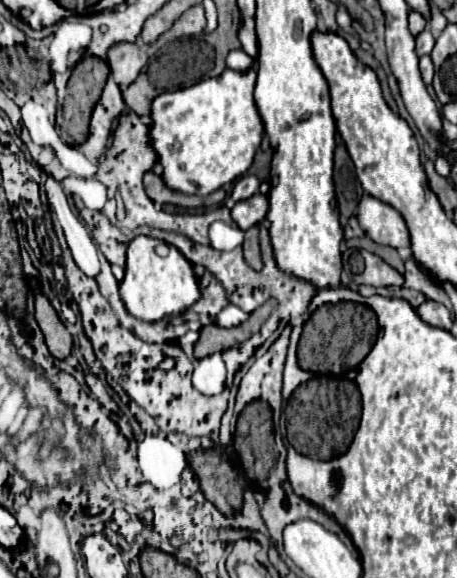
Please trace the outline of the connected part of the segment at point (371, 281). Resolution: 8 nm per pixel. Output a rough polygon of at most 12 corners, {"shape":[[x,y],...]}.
{"shape":[[357,250],[363,260],[355,284],[403,286],[403,276],[367,250]]}

